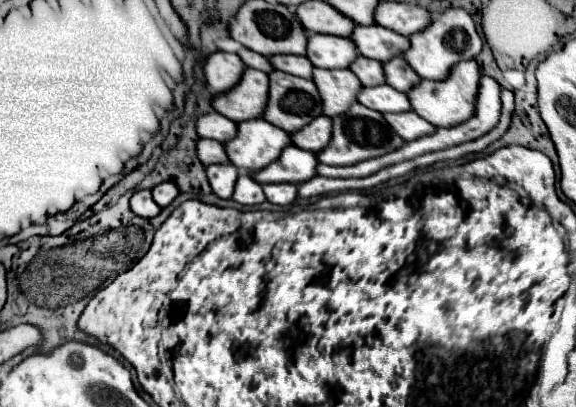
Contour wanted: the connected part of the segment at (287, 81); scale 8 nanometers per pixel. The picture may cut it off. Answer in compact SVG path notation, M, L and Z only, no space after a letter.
M284 71L270 73L270 95L264 119L284 129L286 133L300 131L322 113L322 99L314 81L286 75Z

